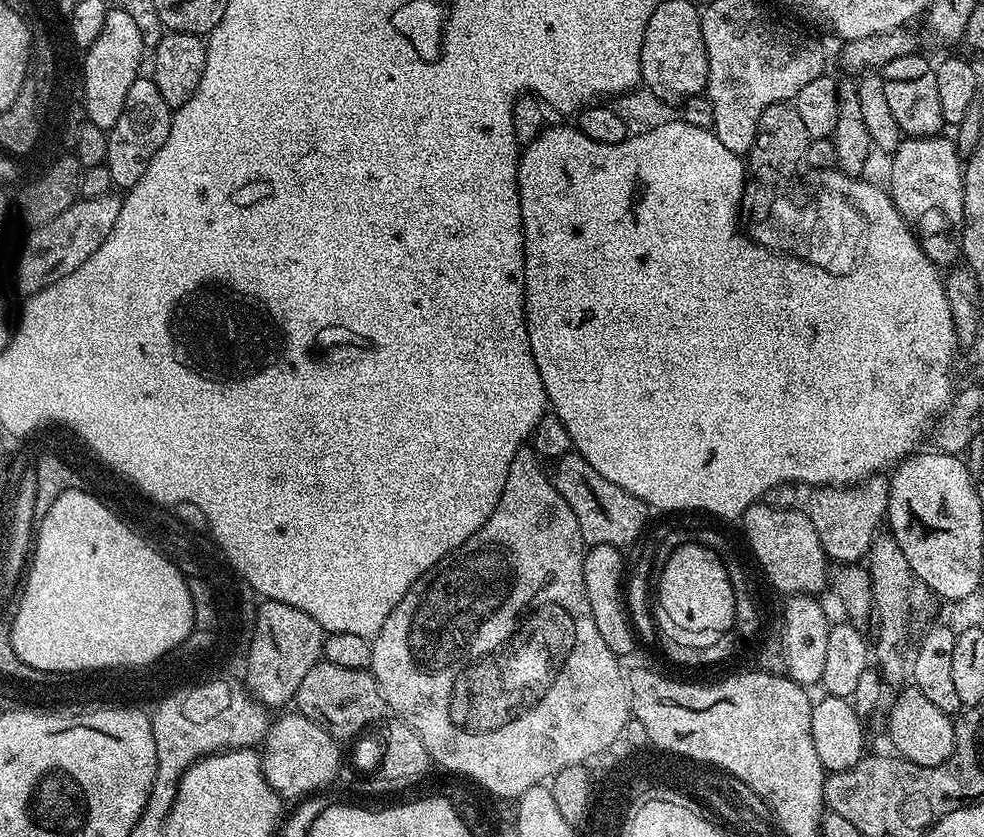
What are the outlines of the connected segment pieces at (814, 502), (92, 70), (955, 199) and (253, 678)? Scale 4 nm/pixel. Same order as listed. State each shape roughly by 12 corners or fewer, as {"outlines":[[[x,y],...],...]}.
{"outlines":[[[887,475],[820,486],[806,511],[829,561],[869,555]],[[124,8],[82,65],[82,112],[110,129],[146,55],[142,30]],[[909,136],[886,191],[937,266],[961,259],[962,152]],[[264,600],[246,687],[269,710],[291,705],[321,659],[324,628]]]}

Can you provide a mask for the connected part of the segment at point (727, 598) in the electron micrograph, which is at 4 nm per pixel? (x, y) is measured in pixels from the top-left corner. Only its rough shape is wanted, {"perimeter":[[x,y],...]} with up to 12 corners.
{"perimeter":[[678,545],[659,569],[658,624],[706,644],[735,622],[727,566]]}

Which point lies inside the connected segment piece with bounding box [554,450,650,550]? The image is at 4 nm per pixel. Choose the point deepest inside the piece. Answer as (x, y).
(607, 515)

